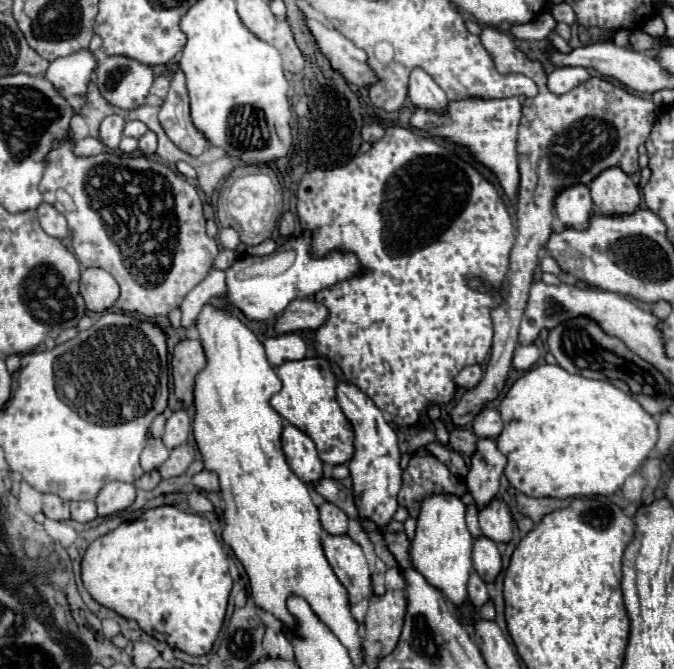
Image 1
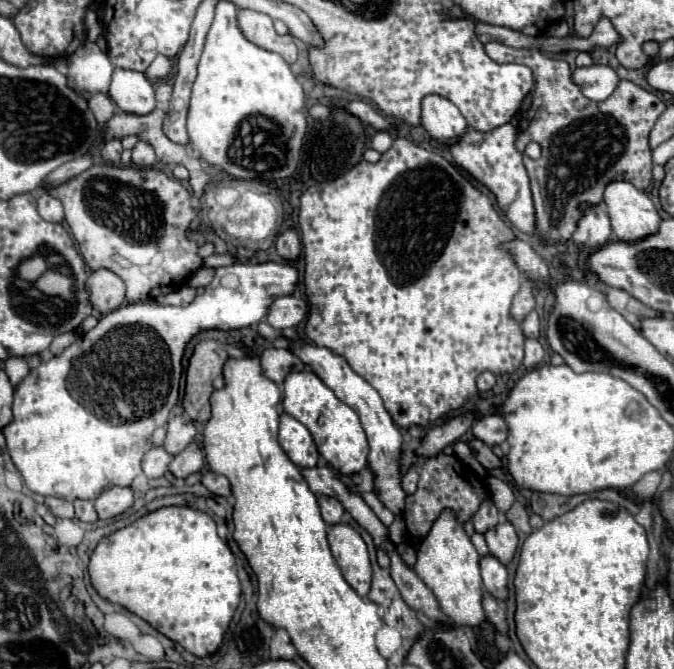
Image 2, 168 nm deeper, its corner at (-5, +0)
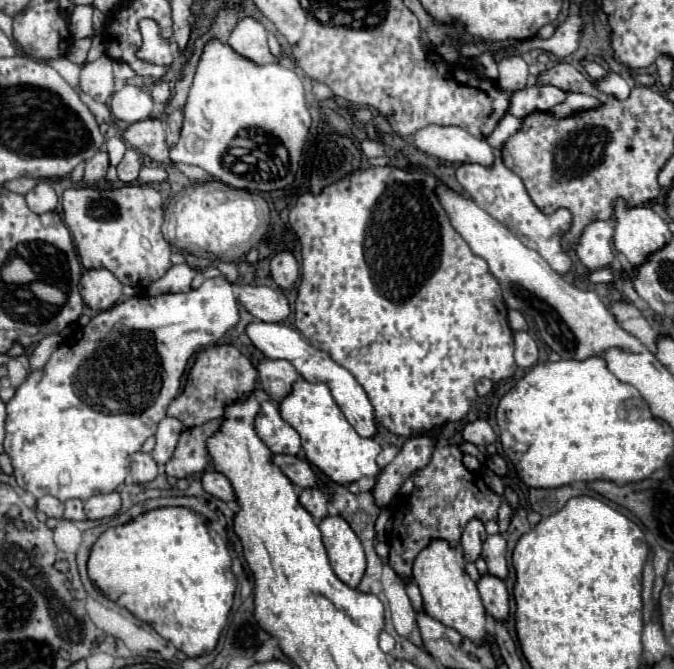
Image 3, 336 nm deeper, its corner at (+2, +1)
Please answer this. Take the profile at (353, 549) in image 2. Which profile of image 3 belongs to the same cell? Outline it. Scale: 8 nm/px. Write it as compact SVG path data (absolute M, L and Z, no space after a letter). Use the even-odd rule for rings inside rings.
M340 515L324 517L318 527L322 531L322 541L328 551L330 565L338 579L350 587L358 587L366 571L366 557L362 543L352 527Z

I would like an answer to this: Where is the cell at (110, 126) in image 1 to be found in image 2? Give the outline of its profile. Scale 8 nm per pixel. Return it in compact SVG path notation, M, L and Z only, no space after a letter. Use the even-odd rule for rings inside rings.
M113 138L113 140L107 140L101 148L101 156L105 162L111 162L111 164L119 164L121 162L121 140L119 138Z

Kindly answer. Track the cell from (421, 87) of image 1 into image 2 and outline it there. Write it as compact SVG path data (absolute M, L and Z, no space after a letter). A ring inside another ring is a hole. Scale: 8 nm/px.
M427 94L421 102L421 124L431 138L451 144L455 136L461 136L467 128L467 122L459 108L451 100L439 94Z

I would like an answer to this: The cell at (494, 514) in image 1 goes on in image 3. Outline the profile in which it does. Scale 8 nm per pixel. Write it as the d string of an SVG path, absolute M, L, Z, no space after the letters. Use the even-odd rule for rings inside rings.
M488 535L488 539L484 541L484 549L482 549L482 557L488 563L488 573L498 577L498 579L506 579L508 577L508 563L506 563L506 541L504 537L498 535Z

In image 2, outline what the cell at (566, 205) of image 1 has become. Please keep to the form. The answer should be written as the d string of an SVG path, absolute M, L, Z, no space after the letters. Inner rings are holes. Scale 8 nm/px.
M581 204L579 210L581 218L577 222L577 230L573 232L573 242L589 248L605 244L611 236L611 224L603 204Z

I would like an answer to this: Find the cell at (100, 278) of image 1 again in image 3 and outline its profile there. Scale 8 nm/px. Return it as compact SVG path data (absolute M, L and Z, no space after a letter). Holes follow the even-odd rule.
M92 269L80 279L80 295L90 309L104 311L120 301L122 283L108 269Z

